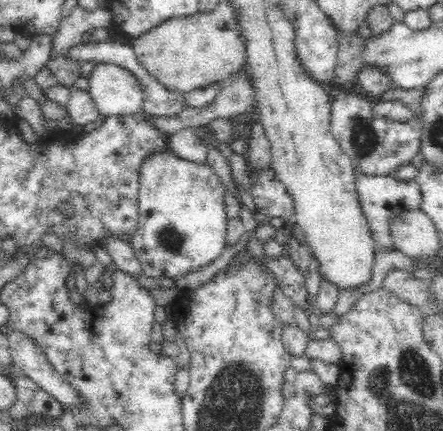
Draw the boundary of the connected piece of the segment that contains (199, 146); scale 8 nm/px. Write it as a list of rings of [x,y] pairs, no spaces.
[[[194,126],[192,128],[180,128],[180,131],[169,135],[168,149],[184,161],[198,165],[207,163],[208,147],[204,144],[204,140],[196,134]]]

